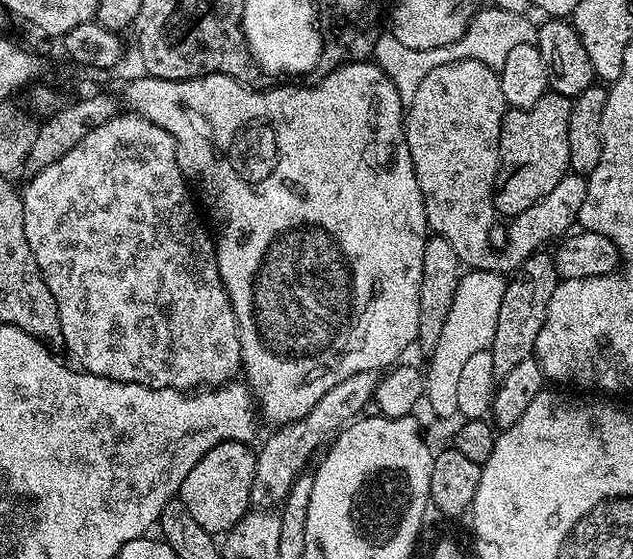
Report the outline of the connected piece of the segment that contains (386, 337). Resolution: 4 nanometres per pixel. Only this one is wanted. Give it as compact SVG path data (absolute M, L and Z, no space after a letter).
M366 60L366 61L352 61L352 62L351 62L351 64L349 64L349 65L343 65L343 66L342 66L342 67L340 67L340 68L339 68L339 69L335 69L335 70L334 70L334 71L333 71L333 72L331 72L331 73L328 73L328 74L327 74L327 76L326 76L326 77L320 77L320 78L318 78L318 80L316 80L316 81L315 81L315 82L314 82L314 83L303 83L303 84L299 84L299 83L283 83L283 86L281 86L281 87L280 87L280 89L267 89L267 90L265 90L265 91L264 91L264 93L258 93L258 91L257 91L257 90L255 90L255 89L257 89L257 88L255 88L255 87L248 87L248 86L247 86L247 85L246 85L246 84L244 84L244 82L242 82L242 81L234 81L234 79L232 79L232 77L226 77L226 76L225 76L225 75L221 75L221 74L220 74L220 73L214 73L214 74L213 74L213 75L209 75L209 76L208 76L208 77L194 77L194 78L193 78L193 79L189 79L189 80L188 80L188 81L185 81L185 82L182 82L182 81L170 81L170 80L169 80L169 79L157 79L157 78L156 78L156 77L148 77L148 76L143 76L143 77L141 77L141 78L135 78L135 79L133 79L133 80L132 80L132 81L128 81L128 82L126 82L126 84L124 84L124 85L123 85L123 86L122 86L122 87L124 87L124 89L123 89L123 93L122 93L122 92L121 92L121 97L122 97L122 100L123 100L123 101L124 101L124 102L125 102L125 105L126 105L126 108L127 108L127 109L128 109L128 110L130 110L130 112L132 112L132 113L134 113L134 114L136 114L136 115L138 115L138 116L140 116L140 117L144 117L144 118L145 118L145 119L149 119L149 123L153 123L153 124L154 124L154 125L156 125L156 126L157 126L157 127L161 127L161 128L162 128L162 129L163 129L163 130L164 130L164 131L166 131L166 133L167 133L167 134L169 134L169 135L170 135L170 137L171 137L171 138L172 138L172 139L174 139L174 140L175 140L175 154L176 154L176 155L177 155L177 167L178 167L178 168L179 168L179 169L180 169L180 171L182 171L182 173L183 173L183 175L184 175L184 177L186 177L186 178L187 178L187 180L188 180L188 182L191 182L191 183L193 183L193 185L194 185L194 188L195 188L195 189L196 189L196 190L197 190L197 193L198 193L198 189L197 189L197 188L199 188L199 193L200 193L200 194L199 194L199 193L198 193L198 196L199 196L199 197L200 197L200 198L201 198L201 201L202 201L202 197L201 197L201 196L203 196L203 201L204 201L204 203L205 203L205 204L207 204L207 205L208 205L208 207L209 207L209 208L211 208L211 217L212 217L212 219L213 219L213 220L215 220L215 229L216 229L216 230L215 230L215 229L214 229L214 232L215 232L215 233L216 233L216 234L217 234L217 236L216 236L216 237L215 237L215 238L214 238L214 243L215 243L215 254L216 254L216 255L217 255L217 267L218 267L218 268L219 268L219 274L220 274L220 275L221 275L221 279L222 279L222 280L223 280L223 286L224 286L224 287L225 287L225 291L226 291L226 292L227 292L227 294L228 294L228 295L229 295L229 303L230 303L230 304L231 304L231 306L232 306L232 307L233 307L233 315L234 315L234 316L235 316L235 322L236 322L236 323L237 323L237 331L238 331L238 332L239 332L239 342L240 342L240 343L241 343L241 359L242 359L242 360L243 360L243 363L242 363L242 366L241 366L241 373L242 373L242 376L244 376L244 375L245 375L245 376L247 376L247 378L245 378L245 384L246 384L246 386L247 386L247 388L248 388L248 389L250 389L250 390L251 390L251 392L252 392L252 394L253 394L253 396L254 396L254 399L255 399L255 404L256 404L256 406L257 406L257 413L258 413L258 416L259 416L259 417L260 417L260 418L262 418L262 420L263 420L263 417L264 417L264 419L265 419L265 420L267 420L267 421L268 421L268 423L269 423L269 424L271 424L271 427L282 427L282 426L284 426L284 425L288 425L288 424L289 424L289 423L293 423L293 422L294 422L294 421L296 421L296 420L297 420L297 419L301 419L301 418L302 418L302 417L304 417L304 416L305 416L305 415L306 415L306 414L307 414L307 413L308 413L308 411L309 411L309 410L311 410L311 408L312 408L312 407L313 407L313 403L317 403L317 399L321 399L321 395L325 395L325 391L330 391L330 390L331 390L331 388L332 388L332 387L337 387L337 383L341 383L341 382L342 382L342 381L344 381L344 380L345 380L345 379L349 379L349 375L357 375L357 374L358 374L358 373L360 373L360 372L361 372L361 371L369 371L369 372L370 372L370 373L373 373L373 372L376 372L376 371L383 371L383 370L386 370L386 369L387 369L387 368L388 368L388 367L391 367L391 366L394 366L394 365L395 365L395 364L396 364L396 362L398 362L398 361L399 361L399 360L400 360L400 358L402 358L402 357L399 357L399 356L401 356L401 355L402 355L402 353L403 353L403 352L405 352L405 351L406 351L406 349L407 349L407 348L409 348L409 347L410 347L410 345L412 345L412 346L414 346L414 345L415 345L415 344L416 344L416 341L417 341L417 338L418 338L418 336L419 336L419 328L418 328L418 327L417 327L417 319L418 319L418 318L419 318L419 296L420 296L420 295L421 295L421 263L422 263L422 262L423 262L423 252L424 252L424 251L425 251L425 243L426 243L426 242L427 242L427 239L428 239L428 236L429 236L429 230L428 230L428 227L427 227L427 216L426 216L426 215L425 215L425 207L424 207L424 206L423 206L423 200L422 200L422 199L421 199L421 187L420 187L420 186L419 186L419 184L418 184L418 183L417 183L417 175L416 175L416 174L415 174L415 172L414 172L414 171L413 171L413 159L412 159L412 158L411 158L411 156L410 156L410 155L409 155L409 147L408 147L408 146L407 146L407 134L406 134L406 132L405 132L405 103L404 103L404 102L403 102L403 101L402 101L402 99L401 99L401 98L400 98L400 97L399 97L399 96L398 96L398 95L397 95L397 87L393 87L393 83L392 83L392 82L391 82L391 80L389 80L389 78L388 78L388 77L387 77L387 76L386 76L386 75L385 75L385 71L381 71L381 70L380 70L380 69L379 69L379 66L378 66L378 65L376 65L376 64L374 64L374 63L372 63L372 62L371 62L371 61L370 61L370 60Z

